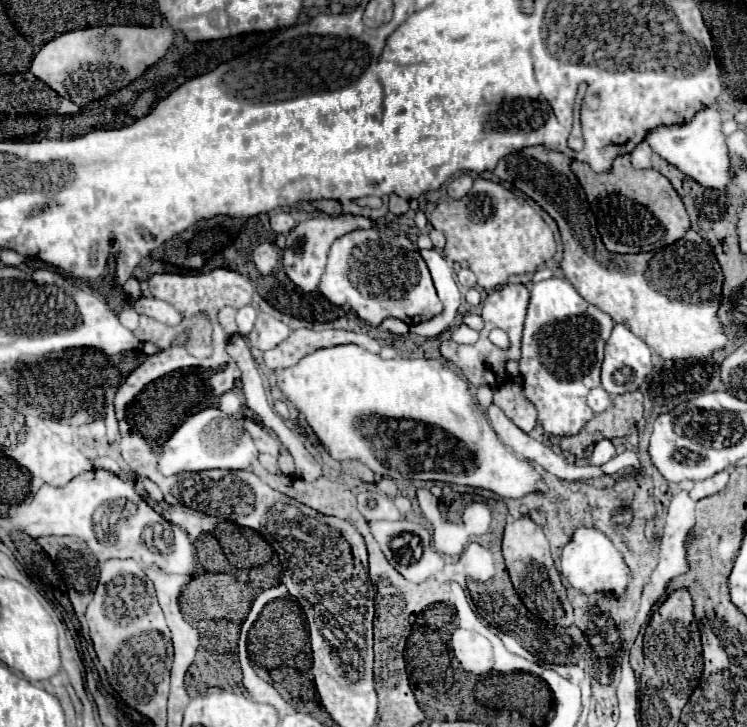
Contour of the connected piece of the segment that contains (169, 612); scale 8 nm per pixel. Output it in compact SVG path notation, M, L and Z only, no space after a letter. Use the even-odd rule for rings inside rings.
M104 470L84 472L70 480L64 488L54 488L48 484L42 486L29 502L22 504L18 512L8 512L6 520L14 526L20 526L32 538L76 536L88 544L88 548L100 562L110 558L140 560L148 552L150 540L150 562L154 562L156 566L146 568L146 574L154 582L156 596L166 620L182 618L178 606L182 576L178 574L194 572L194 544L188 540L188 534L182 528L166 522L136 494L133 482L120 480L118 476ZM158 566L162 566L164 572Z

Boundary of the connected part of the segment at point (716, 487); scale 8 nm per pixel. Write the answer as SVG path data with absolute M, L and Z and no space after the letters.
M718 472L714 474L712 478L706 478L702 482L696 482L694 488L690 490L690 498L692 500L700 500L700 498L706 498L706 496L712 496L716 492L720 492L724 486L728 484L728 472Z

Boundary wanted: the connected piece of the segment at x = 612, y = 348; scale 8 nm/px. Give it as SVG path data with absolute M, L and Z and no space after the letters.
M616 324L606 342L602 362L602 388L610 394L636 392L652 370L650 348L626 326Z

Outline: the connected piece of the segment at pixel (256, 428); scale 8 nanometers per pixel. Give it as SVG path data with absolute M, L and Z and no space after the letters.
M244 420L244 428L250 432L250 436L252 436L252 440L256 442L256 446L258 446L260 452L266 452L266 454L274 454L274 452L278 452L278 448L280 448L280 440L276 438L274 432L266 430L264 426L256 424L254 420Z

